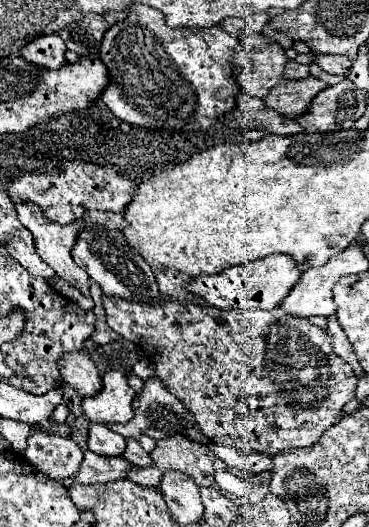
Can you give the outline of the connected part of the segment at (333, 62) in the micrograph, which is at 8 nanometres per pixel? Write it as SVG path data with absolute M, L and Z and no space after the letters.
M315 54L313 64L323 68L329 74L347 74L351 68L351 62L345 56L333 56L333 54Z

